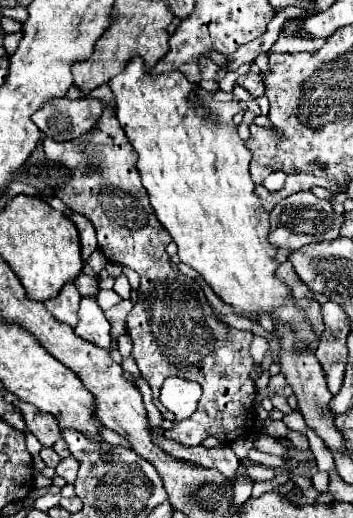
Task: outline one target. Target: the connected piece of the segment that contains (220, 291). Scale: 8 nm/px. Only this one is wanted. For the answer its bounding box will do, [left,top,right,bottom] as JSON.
[110,57,318,349]

